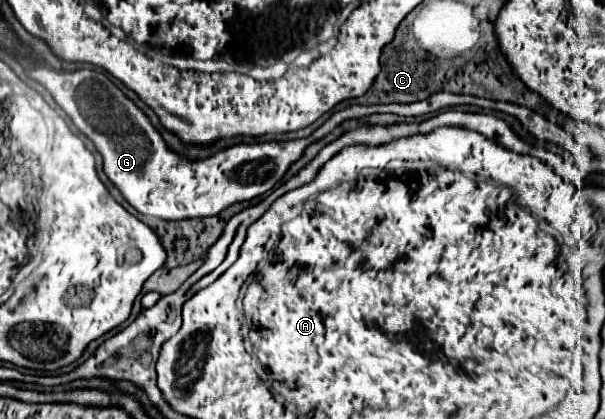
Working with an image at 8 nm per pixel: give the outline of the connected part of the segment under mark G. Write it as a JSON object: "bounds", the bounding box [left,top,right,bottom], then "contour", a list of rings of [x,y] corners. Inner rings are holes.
{"bounds":[21,59,569,221],"contour":[[[31,59],[21,61],[27,69],[29,77],[39,81],[47,87],[55,99],[55,103],[73,119],[77,129],[89,137],[97,151],[103,155],[103,165],[107,177],[115,183],[115,187],[123,193],[123,197],[143,215],[155,215],[165,221],[177,219],[191,219],[191,217],[211,217],[221,213],[233,203],[251,201],[267,191],[271,191],[289,167],[303,157],[305,149],[329,135],[337,125],[349,119],[361,119],[373,113],[395,113],[401,117],[419,117],[425,113],[433,113],[445,107],[455,105],[477,105],[487,111],[503,111],[521,121],[521,125],[537,139],[556,145],[569,144],[566,132],[558,125],[548,121],[545,117],[533,113],[531,109],[523,109],[517,105],[503,105],[501,101],[483,101],[477,97],[463,97],[453,93],[435,93],[427,101],[417,101],[411,105],[351,105],[321,125],[311,137],[297,139],[297,141],[269,141],[269,143],[255,143],[255,145],[235,145],[223,151],[217,151],[213,157],[205,161],[187,161],[177,153],[169,151],[163,137],[155,131],[149,123],[147,115],[127,99],[121,89],[117,89],[109,77],[103,73],[95,73],[89,69],[81,71],[55,71],[45,63],[33,63]]]}

